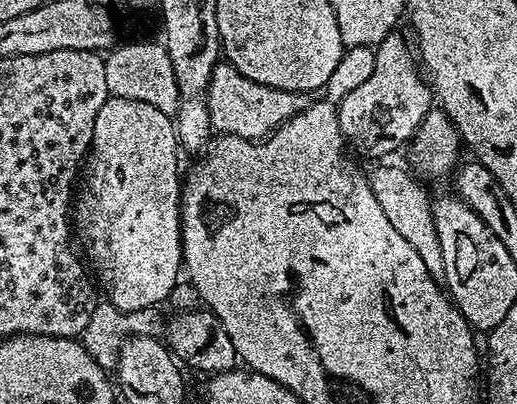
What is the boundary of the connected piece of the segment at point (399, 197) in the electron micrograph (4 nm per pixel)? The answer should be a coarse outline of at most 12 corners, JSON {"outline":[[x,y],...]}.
{"outline":[[407,167],[367,173],[394,230],[443,281],[433,197]]}

